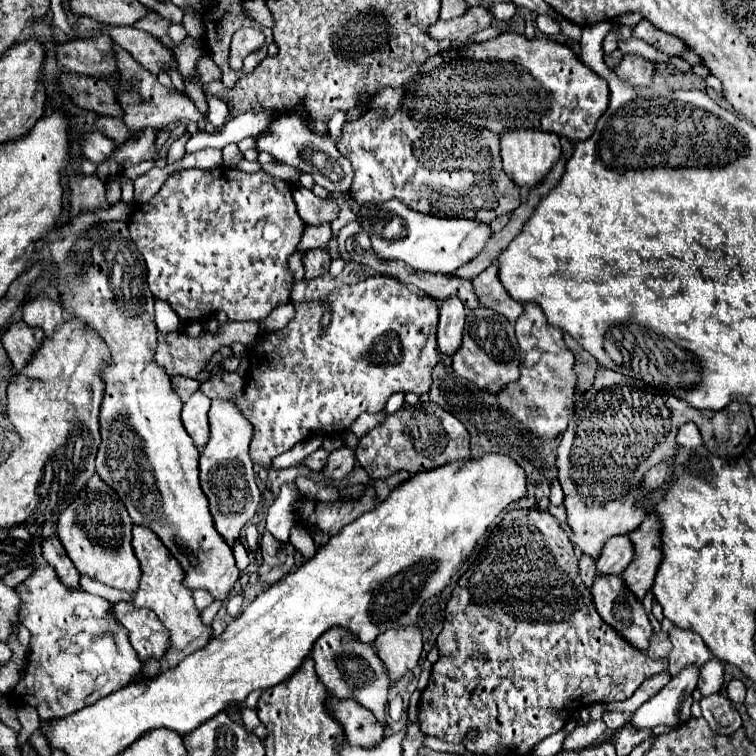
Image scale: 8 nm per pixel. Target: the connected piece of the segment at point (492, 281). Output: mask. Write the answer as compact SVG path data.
M492 264L488 266L482 274L478 274L474 280L472 280L474 288L476 288L476 294L482 302L482 306L488 306L496 312L500 312L502 316L506 316L508 320L516 320L520 314L522 314L522 308L524 304L516 302L514 298L510 298L498 278L498 266Z

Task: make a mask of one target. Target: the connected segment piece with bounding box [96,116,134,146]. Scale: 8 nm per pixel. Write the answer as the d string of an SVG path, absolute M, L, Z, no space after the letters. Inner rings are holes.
M98 116L98 118L96 118L96 128L98 128L100 132L104 132L110 140L114 140L118 146L134 138L134 134L124 126L124 122L122 122L120 118Z

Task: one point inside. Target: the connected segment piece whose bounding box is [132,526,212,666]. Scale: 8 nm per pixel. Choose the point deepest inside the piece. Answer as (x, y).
(161, 590)

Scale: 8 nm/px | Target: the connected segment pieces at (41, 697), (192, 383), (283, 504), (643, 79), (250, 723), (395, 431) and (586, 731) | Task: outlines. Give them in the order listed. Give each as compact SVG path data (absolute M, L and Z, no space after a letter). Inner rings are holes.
M36 564L34 574L28 576L16 588L16 592L22 598L20 622L30 630L32 638L26 672L12 696L24 704L34 706L42 720L58 720L72 712L78 712L80 708L90 706L90 700L104 698L108 694L108 686L124 686L140 674L142 662L130 646L124 626L110 614L112 604L108 604L104 598L92 596L84 590L66 588L48 564Z
M172 376L172 388L174 388L174 392L180 396L182 402L188 402L188 398L196 392L198 386L200 386L200 382L194 380L194 378L186 378L186 376Z
M284 484L276 502L268 508L266 530L280 542L288 542L290 528L294 526L294 510L300 494L294 484Z
M624 56L618 66L614 66L614 72L620 80L624 80L630 86L648 86L652 78L652 62L644 60L640 56Z
M242 708L242 712L240 712L240 716L242 716L242 722L244 722L244 728L248 730L248 732L252 732L253 728L256 728L259 723L257 723L257 714L256 711L250 710L250 708Z
M420 402L400 408L380 426L372 428L364 438L360 438L356 448L356 460L370 474L372 480L384 480L398 470L408 470L410 474L416 474L460 458L470 458L468 444L470 434L464 424L460 424L460 420L456 420L442 406L436 406L436 402Z
M602 720L582 724L582 726L578 726L574 732L570 732L566 736L564 750L584 750L584 748L592 746L604 732L606 732L606 724Z

